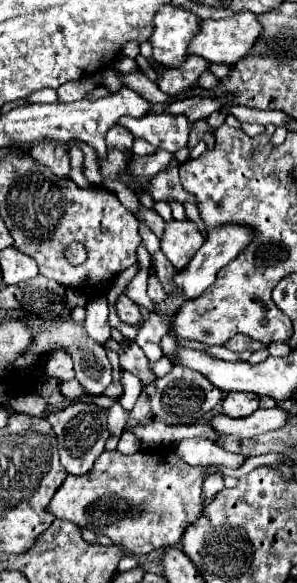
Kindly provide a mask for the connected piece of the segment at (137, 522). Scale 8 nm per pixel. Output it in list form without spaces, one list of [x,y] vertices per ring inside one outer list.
[[[166,448],[151,451],[136,452],[134,456],[124,456],[118,450],[102,452],[100,458],[94,462],[92,470],[84,476],[68,474],[58,492],[52,496],[48,504],[48,512],[54,518],[70,520],[80,528],[88,528],[94,534],[104,534],[112,538],[116,546],[132,554],[150,554],[160,548],[174,546],[180,542],[184,530],[198,520],[202,514],[202,482],[204,482],[204,468],[196,468],[180,460],[175,452]]]

